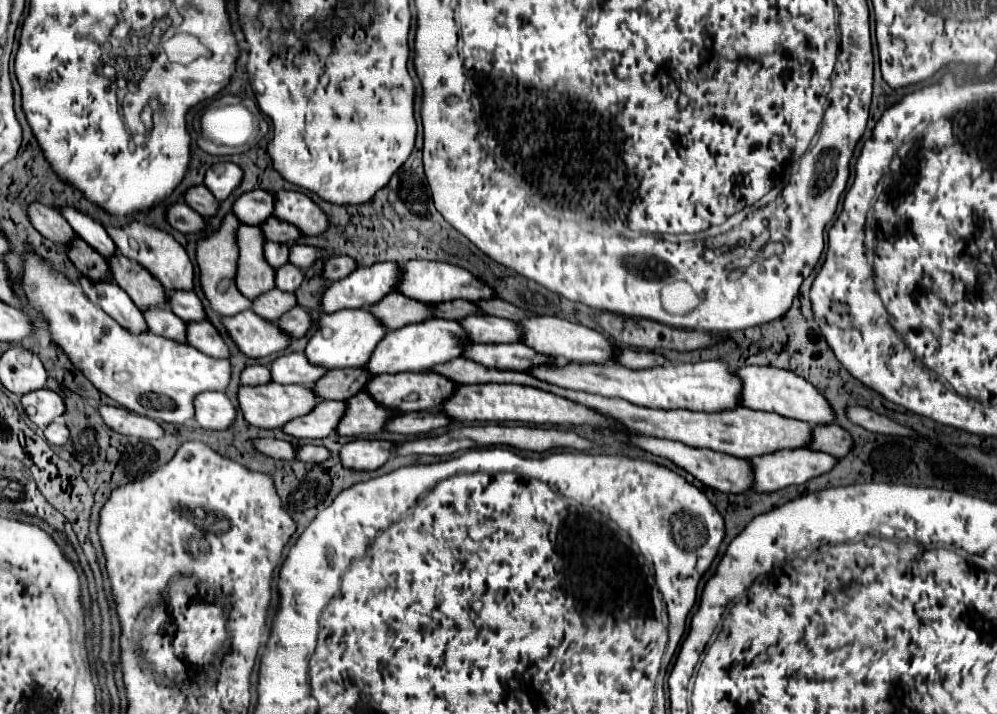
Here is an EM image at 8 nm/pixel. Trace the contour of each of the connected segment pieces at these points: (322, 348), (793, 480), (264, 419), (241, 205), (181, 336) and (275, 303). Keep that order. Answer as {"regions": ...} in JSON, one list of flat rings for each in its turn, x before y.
{"regions":[[[339,310,333,314,325,314,319,320,319,330,307,344,307,358,317,366,333,368,357,368,369,362,369,356,377,348,377,344,385,338,389,330,379,322,369,310]],[[779,450,765,458,749,460,755,470,755,490,773,492,791,484,805,484,811,478,827,474,839,458,821,450]],[[269,382,265,386,257,386,257,388,249,388,249,386,241,386,239,388,239,406,241,412,245,416,245,420,257,428,281,428,287,422,309,414,317,404,317,396,311,388,305,386,297,386,297,384,275,384]],[[267,190,247,192,235,202,233,210,241,218,243,224,261,224,273,214,273,206,275,206,273,196,275,194]],[[147,310,143,314,149,320,149,330,153,334,181,342,181,344,187,342,187,324,179,316,175,316,171,310]],[[269,290,253,300,253,312,257,312,265,320,277,322,285,312,289,312,293,306,297,306,297,298,293,292,283,290]]]}

